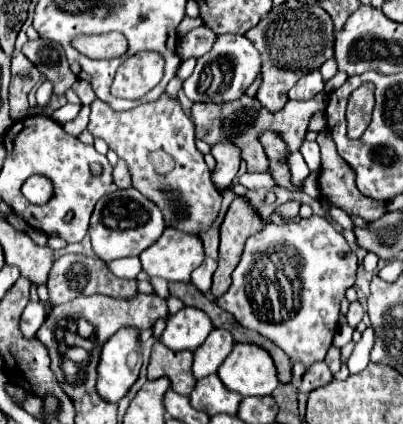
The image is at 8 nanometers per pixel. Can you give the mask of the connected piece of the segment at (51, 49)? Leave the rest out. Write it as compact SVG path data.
M36 39L36 41L26 41L26 45L22 47L22 53L54 85L52 101L44 109L44 115L50 115L54 109L66 105L64 93L66 93L66 89L72 87L72 83L76 81L76 75L68 67L62 45L58 45L54 41L46 41L46 39Z

